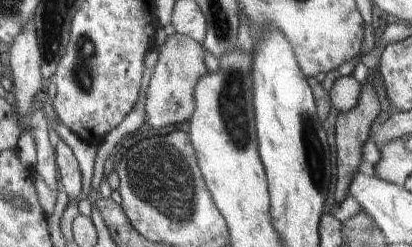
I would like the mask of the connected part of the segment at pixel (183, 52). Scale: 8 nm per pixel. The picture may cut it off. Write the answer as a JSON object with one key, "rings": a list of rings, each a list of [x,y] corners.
{"rings":[[[179,33],[168,36],[165,43],[157,48],[159,59],[150,76],[146,92],[145,112],[147,124],[151,128],[165,128],[171,124],[187,122],[196,104],[194,88],[209,70],[204,63],[204,46],[190,36]]]}

